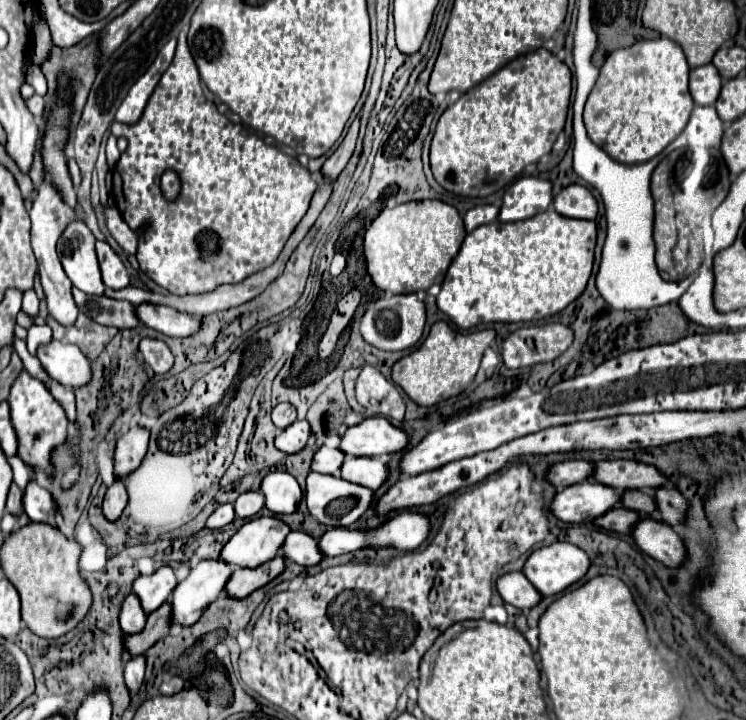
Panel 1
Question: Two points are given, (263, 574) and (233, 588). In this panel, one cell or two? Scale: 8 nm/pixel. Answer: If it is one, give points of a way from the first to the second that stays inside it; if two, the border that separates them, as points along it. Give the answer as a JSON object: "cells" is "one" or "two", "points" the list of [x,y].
{"cells":"one","points":[[247,577]]}

